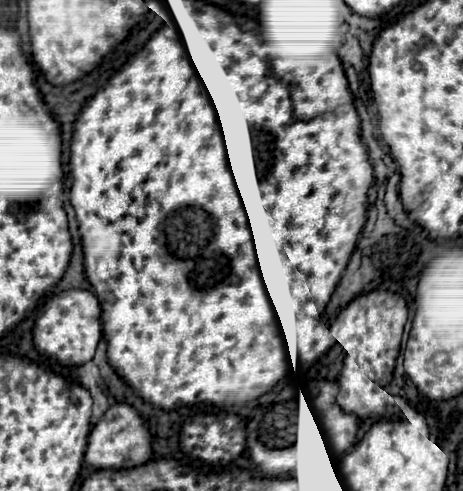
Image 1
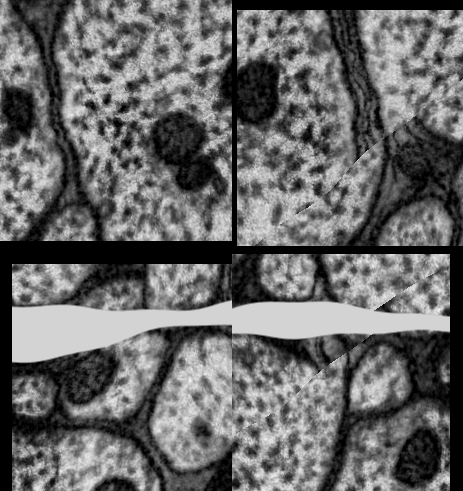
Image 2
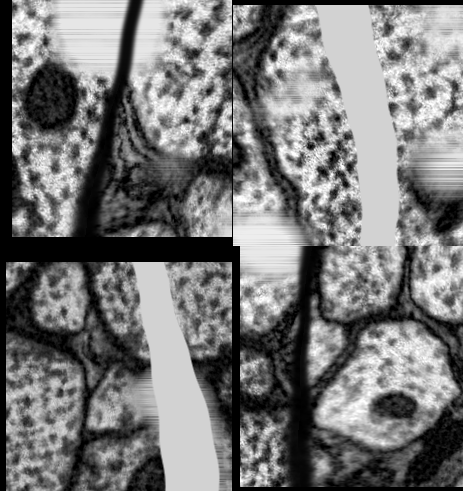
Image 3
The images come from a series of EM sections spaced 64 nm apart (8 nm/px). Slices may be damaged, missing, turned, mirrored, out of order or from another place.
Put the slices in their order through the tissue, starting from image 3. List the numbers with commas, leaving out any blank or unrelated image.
3, 2, 1

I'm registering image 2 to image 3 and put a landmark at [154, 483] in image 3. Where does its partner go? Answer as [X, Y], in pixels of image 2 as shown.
[422, 465]

